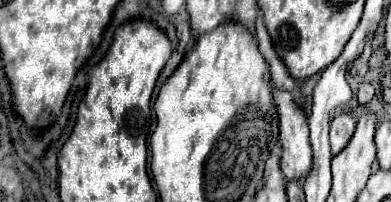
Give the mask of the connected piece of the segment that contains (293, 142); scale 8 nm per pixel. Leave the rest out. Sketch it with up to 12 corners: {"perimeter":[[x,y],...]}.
{"perimeter":[[274,89],[282,173],[302,183],[312,169],[306,115]]}

